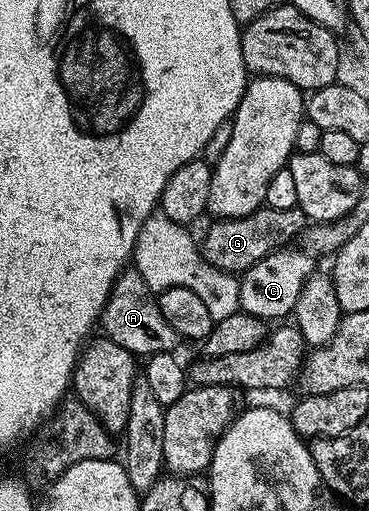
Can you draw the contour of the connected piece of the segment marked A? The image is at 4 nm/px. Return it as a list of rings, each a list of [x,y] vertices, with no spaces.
[[[127,267],[114,281],[112,291],[106,300],[106,308],[100,318],[101,332],[112,343],[120,343],[124,351],[145,359],[153,353],[174,353],[180,338],[171,325],[160,315],[155,290],[138,273],[137,269]]]

